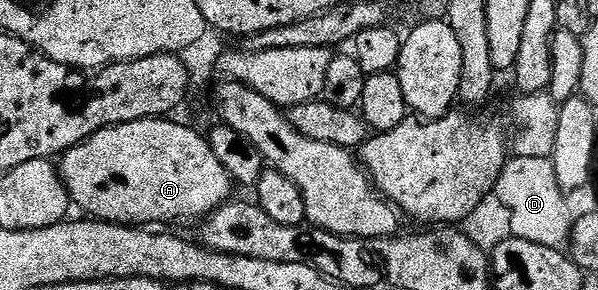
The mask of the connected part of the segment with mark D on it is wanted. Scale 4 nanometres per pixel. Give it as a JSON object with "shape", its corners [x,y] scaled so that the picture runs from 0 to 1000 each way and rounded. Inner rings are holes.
{"shape":[[[878,541],[849,548],[848,566],[839,579],[838,614],[833,617],[826,666],[855,731],[855,786],[851,793],[856,810],[878,821],[880,831],[898,834],[900,845],[913,845],[918,855],[940,852],[953,824],[962,738],[957,738],[948,697],[950,679],[931,628],[920,548]]]}

